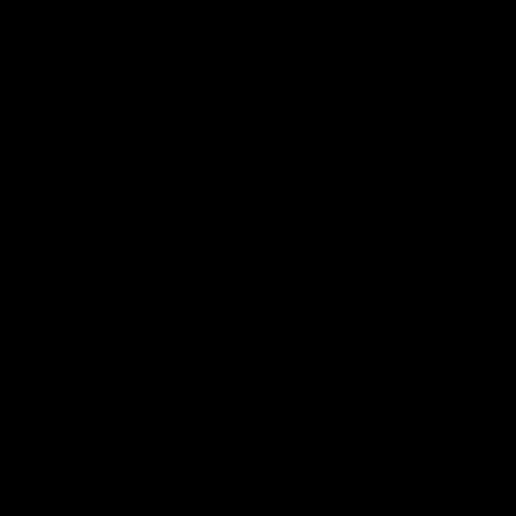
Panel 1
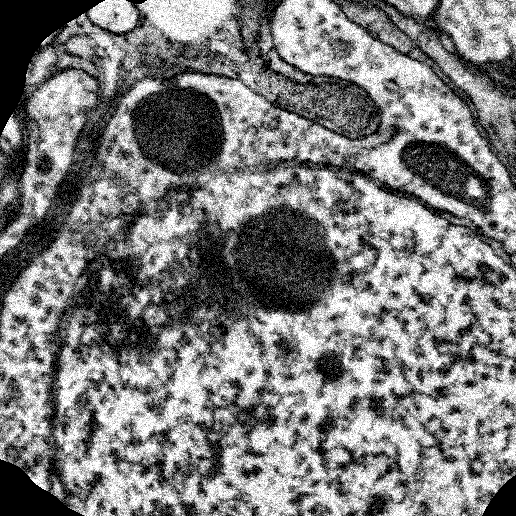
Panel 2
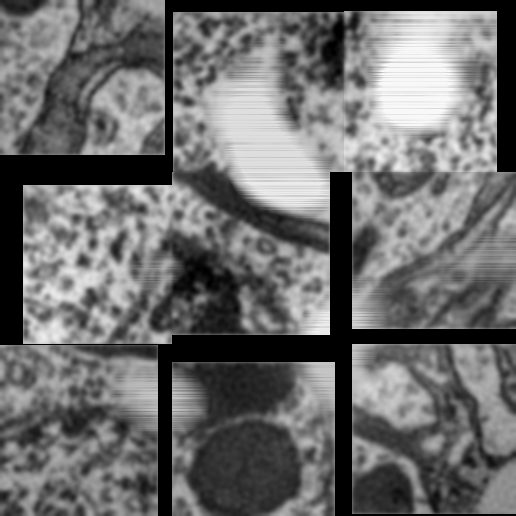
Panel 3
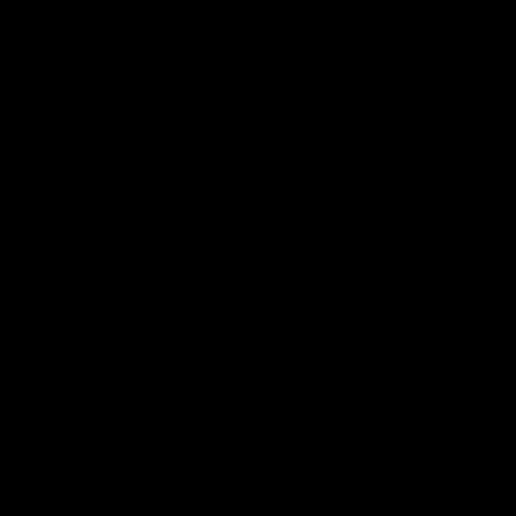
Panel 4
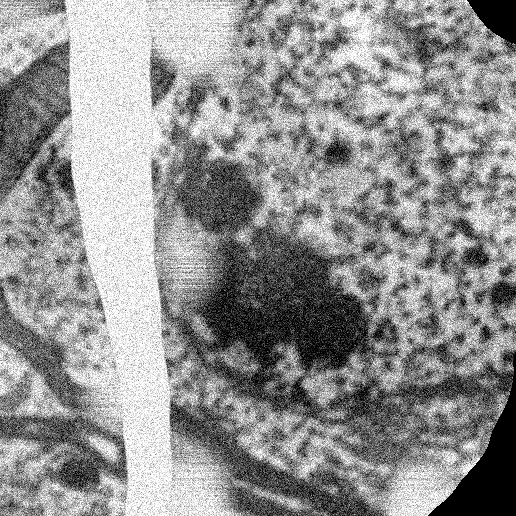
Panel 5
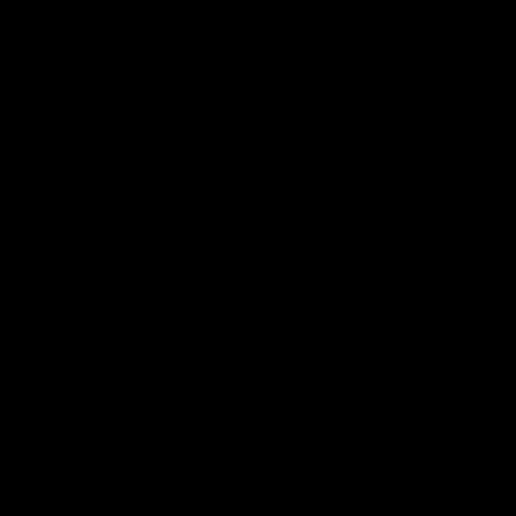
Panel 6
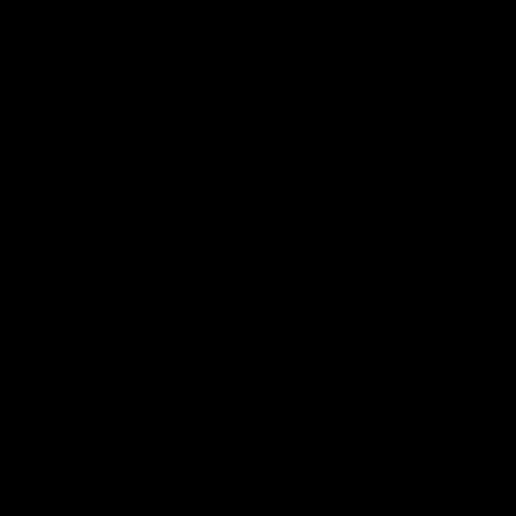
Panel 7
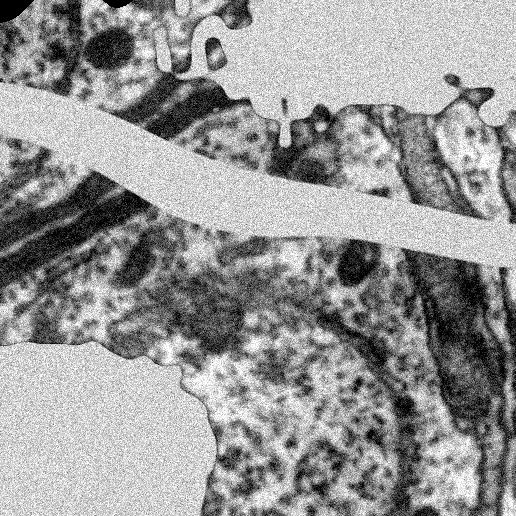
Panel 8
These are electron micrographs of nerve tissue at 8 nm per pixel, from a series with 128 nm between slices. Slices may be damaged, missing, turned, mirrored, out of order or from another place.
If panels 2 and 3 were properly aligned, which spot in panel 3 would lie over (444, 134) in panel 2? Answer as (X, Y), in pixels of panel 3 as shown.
(397, 239)

